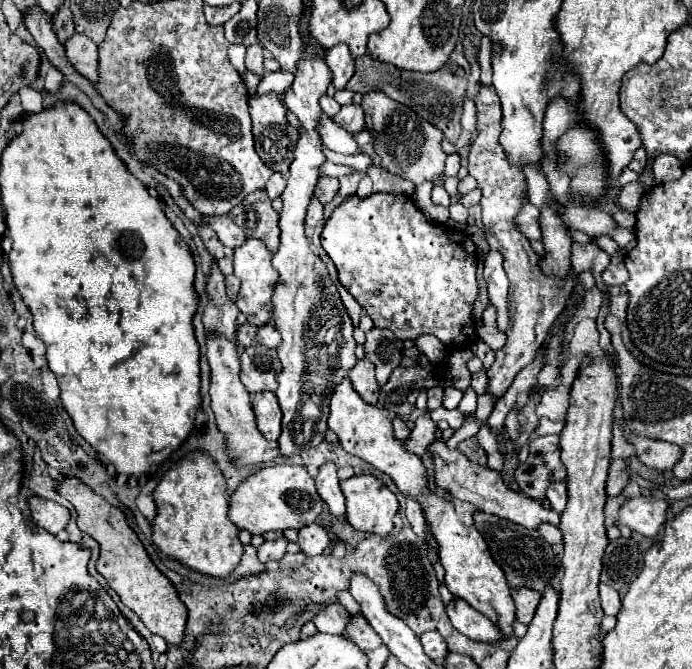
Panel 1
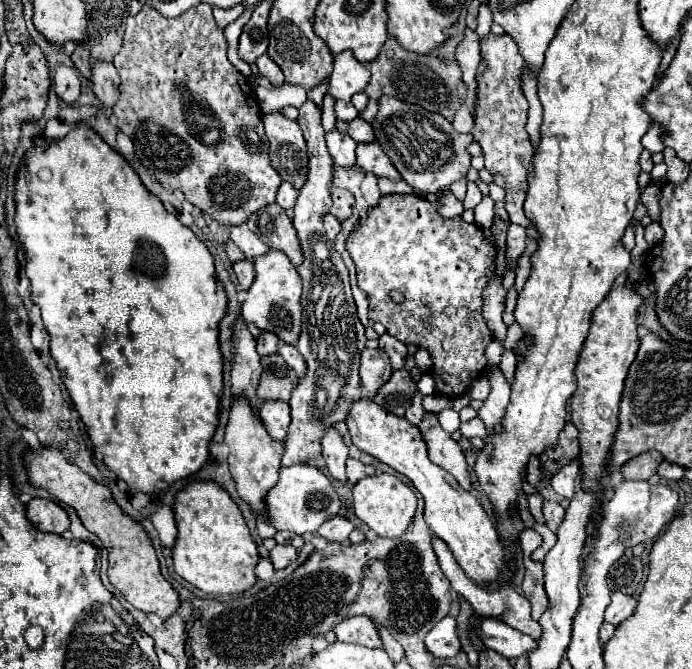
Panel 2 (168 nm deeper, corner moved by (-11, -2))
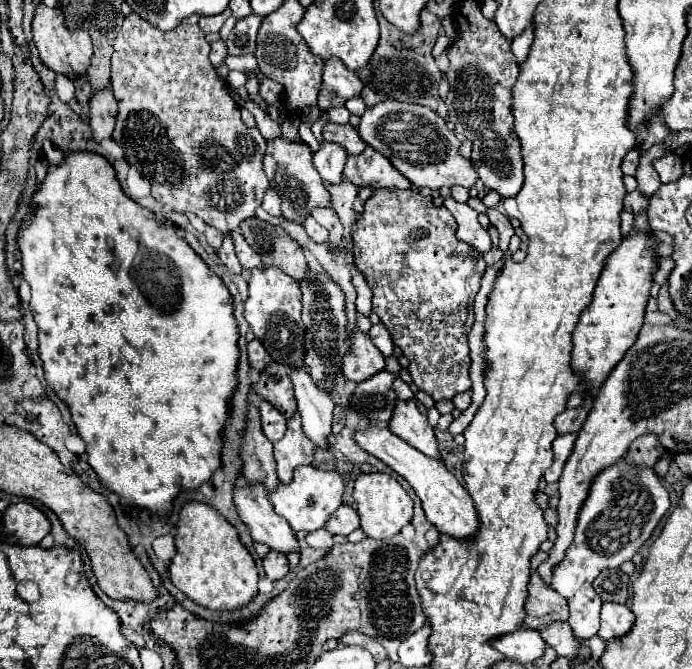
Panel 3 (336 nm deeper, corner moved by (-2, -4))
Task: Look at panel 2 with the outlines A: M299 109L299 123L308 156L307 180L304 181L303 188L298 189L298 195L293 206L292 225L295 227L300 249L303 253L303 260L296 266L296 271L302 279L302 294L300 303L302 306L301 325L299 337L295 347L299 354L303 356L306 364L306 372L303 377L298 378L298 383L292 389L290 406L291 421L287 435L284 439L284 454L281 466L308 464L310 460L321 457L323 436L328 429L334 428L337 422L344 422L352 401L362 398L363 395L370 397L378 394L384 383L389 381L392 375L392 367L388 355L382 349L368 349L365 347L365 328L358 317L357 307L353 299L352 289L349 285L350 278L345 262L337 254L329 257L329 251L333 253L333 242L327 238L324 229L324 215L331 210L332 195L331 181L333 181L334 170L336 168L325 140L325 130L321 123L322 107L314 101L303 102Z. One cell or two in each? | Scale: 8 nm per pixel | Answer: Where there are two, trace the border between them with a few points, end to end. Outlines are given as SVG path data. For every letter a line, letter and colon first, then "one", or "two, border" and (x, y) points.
A: two, border (366, 348), (360, 353), (358, 367), (358, 377), (363, 394)

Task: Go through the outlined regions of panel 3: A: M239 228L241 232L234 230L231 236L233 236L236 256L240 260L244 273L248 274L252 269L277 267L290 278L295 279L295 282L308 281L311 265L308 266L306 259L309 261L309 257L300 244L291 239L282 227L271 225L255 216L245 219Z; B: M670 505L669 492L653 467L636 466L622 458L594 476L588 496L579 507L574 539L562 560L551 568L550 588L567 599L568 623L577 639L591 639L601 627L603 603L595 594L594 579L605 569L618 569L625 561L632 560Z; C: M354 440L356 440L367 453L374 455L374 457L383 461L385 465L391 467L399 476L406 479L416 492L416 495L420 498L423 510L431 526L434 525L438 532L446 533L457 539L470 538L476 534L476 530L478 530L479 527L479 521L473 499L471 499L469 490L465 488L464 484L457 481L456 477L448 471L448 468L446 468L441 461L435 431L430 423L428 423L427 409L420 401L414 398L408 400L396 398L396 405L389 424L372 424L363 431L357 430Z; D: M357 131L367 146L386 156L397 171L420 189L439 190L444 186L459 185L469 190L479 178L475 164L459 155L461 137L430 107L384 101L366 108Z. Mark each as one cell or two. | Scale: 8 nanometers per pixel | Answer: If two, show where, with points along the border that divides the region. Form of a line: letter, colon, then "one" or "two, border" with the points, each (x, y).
A: two, border (241, 231), (241, 235), (257, 254), (263, 267)
B: one
C: two, border (387, 425), (399, 438), (405, 440), (411, 446), (425, 454), (440, 459)
D: one

